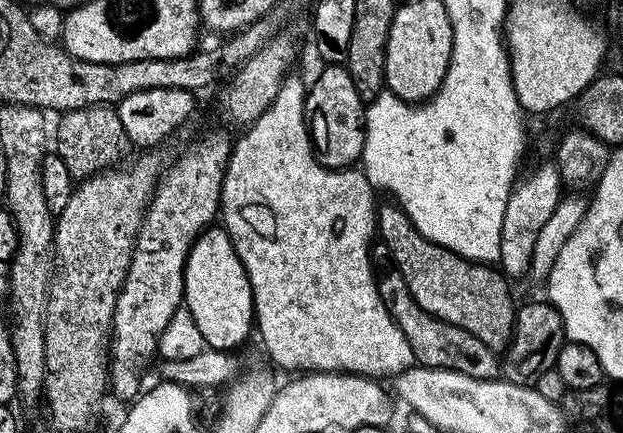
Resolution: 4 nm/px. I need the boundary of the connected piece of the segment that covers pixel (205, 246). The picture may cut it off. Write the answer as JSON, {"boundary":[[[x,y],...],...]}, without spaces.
{"boundary":[[[208,228],[196,238],[183,273],[185,309],[193,316],[197,332],[212,350],[234,351],[250,334],[255,321],[255,297],[251,280],[226,229]]]}

